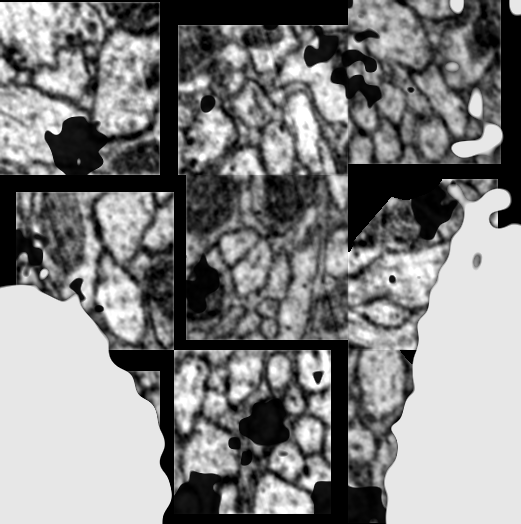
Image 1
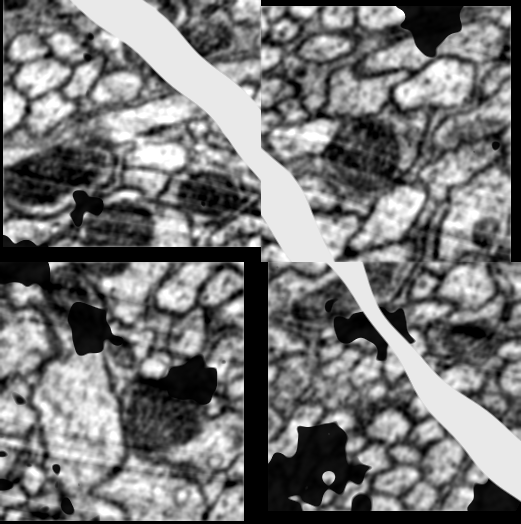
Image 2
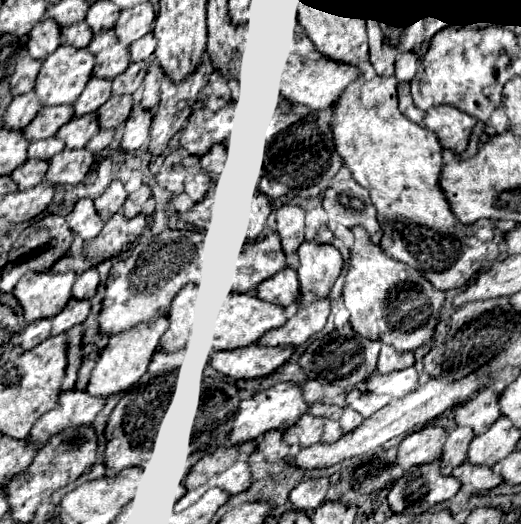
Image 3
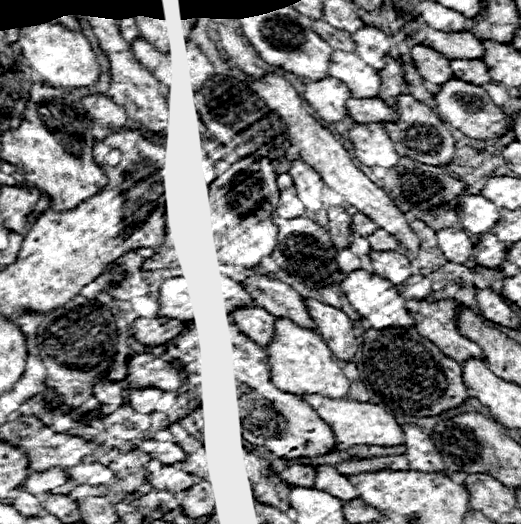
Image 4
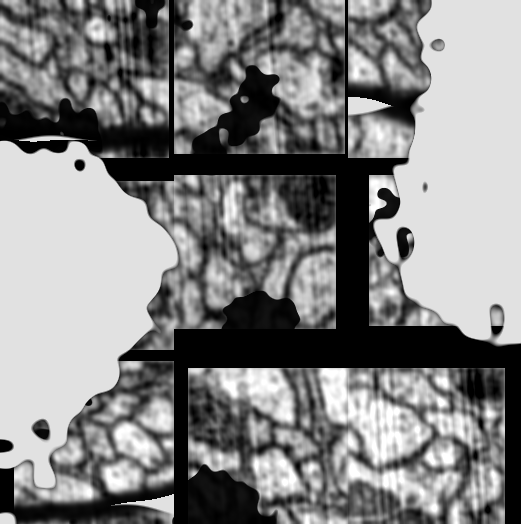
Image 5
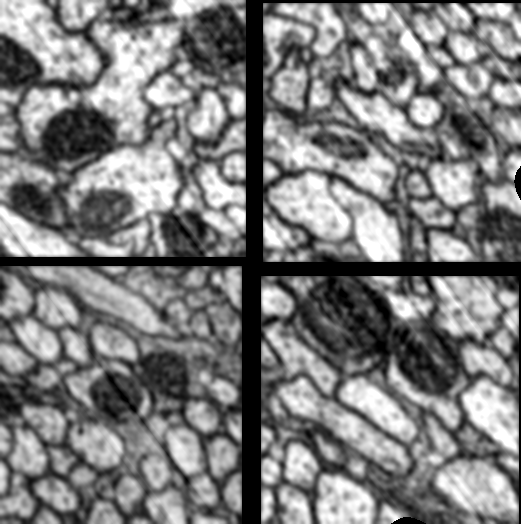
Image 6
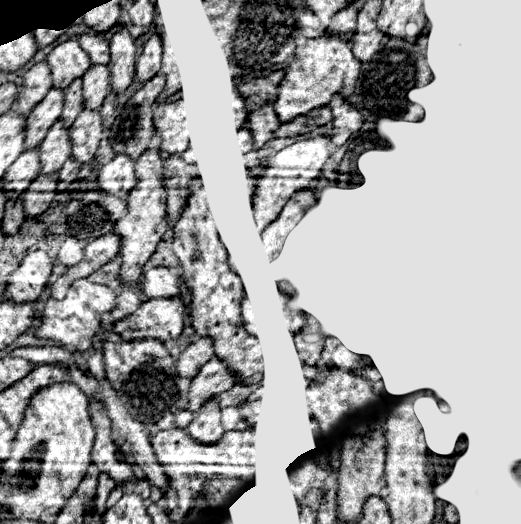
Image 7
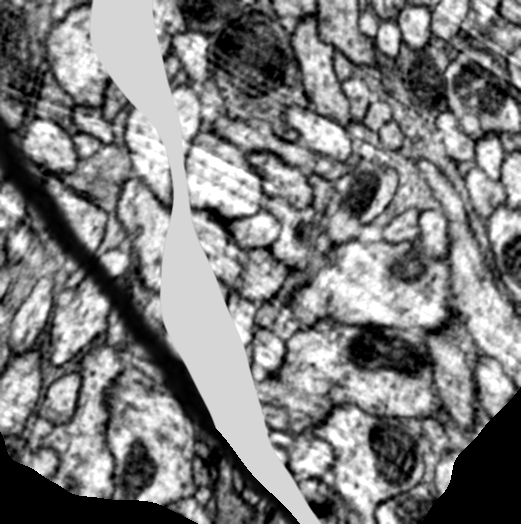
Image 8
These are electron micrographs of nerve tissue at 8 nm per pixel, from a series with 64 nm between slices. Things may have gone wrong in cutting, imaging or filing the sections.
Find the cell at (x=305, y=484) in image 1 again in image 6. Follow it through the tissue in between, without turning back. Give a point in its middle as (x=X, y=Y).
(x=294, y=508)

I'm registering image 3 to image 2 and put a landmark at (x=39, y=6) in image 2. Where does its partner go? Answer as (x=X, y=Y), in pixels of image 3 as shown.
(x=518, y=507)

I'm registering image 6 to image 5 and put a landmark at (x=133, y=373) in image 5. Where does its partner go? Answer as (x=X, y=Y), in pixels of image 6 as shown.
(x=28, y=399)

